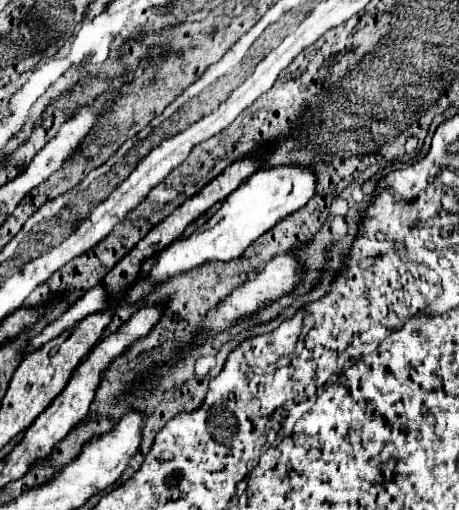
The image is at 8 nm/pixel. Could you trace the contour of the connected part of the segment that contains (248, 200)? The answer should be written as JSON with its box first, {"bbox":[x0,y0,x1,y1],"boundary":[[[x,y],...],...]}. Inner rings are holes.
{"bbox":[124,165,316,305],"boundary":[[[278,165],[256,171],[244,185],[240,185],[222,201],[222,207],[198,231],[194,231],[188,239],[184,237],[176,239],[170,247],[156,253],[158,259],[156,267],[150,271],[148,277],[136,279],[136,283],[128,289],[124,301],[136,305],[152,291],[156,281],[166,281],[168,277],[200,267],[206,261],[238,259],[252,241],[256,241],[262,233],[266,233],[270,227],[274,227],[278,221],[282,221],[296,209],[304,207],[314,197],[314,193],[316,193],[316,173],[310,167]]]}

